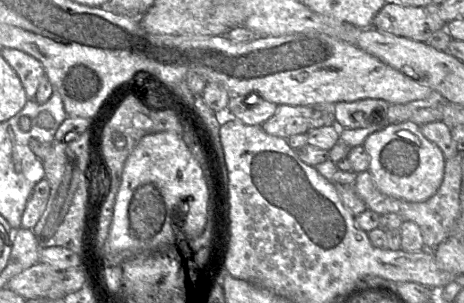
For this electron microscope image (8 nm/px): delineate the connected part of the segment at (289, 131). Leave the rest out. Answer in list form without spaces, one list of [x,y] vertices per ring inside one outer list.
[[[278,105],[275,114],[262,124],[269,135],[288,139],[293,135],[307,134],[314,115],[312,106]]]

